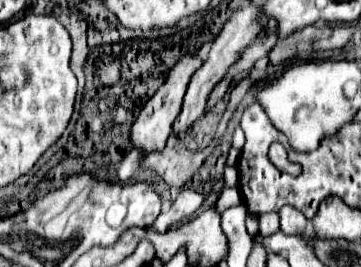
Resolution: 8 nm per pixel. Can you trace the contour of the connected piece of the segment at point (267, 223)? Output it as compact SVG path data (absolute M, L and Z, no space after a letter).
M268 212L260 216L260 234L262 236L270 236L278 230L280 230L280 216L276 212Z

